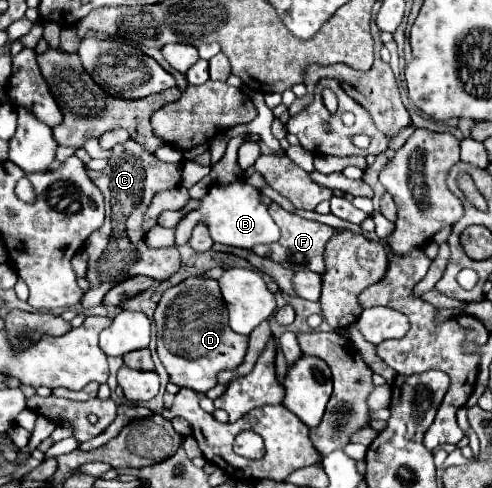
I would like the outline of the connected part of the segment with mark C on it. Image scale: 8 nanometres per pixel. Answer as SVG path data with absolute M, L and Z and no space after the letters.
M127 141L123 145L113 147L113 155L109 165L103 171L87 169L91 181L101 187L105 197L105 223L89 235L85 241L85 251L89 255L85 279L89 289L83 293L81 307L91 309L101 305L105 293L117 283L131 279L135 275L147 275L155 281L165 281L173 273L179 271L181 259L177 247L161 247L153 249L145 241L143 233L143 217L155 193L165 189L175 189L181 183L181 165L179 163L163 163L153 153L147 153L139 143Z

